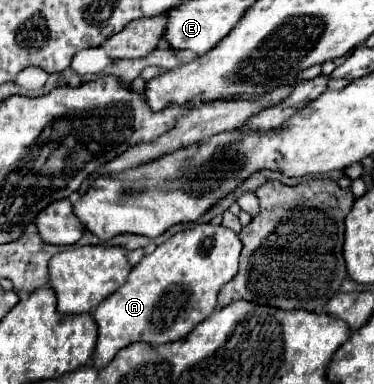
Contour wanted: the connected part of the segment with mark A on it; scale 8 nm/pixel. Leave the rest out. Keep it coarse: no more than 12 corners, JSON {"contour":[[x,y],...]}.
{"contour":[[196,224],[92,312],[92,364],[190,334],[242,242]]}

